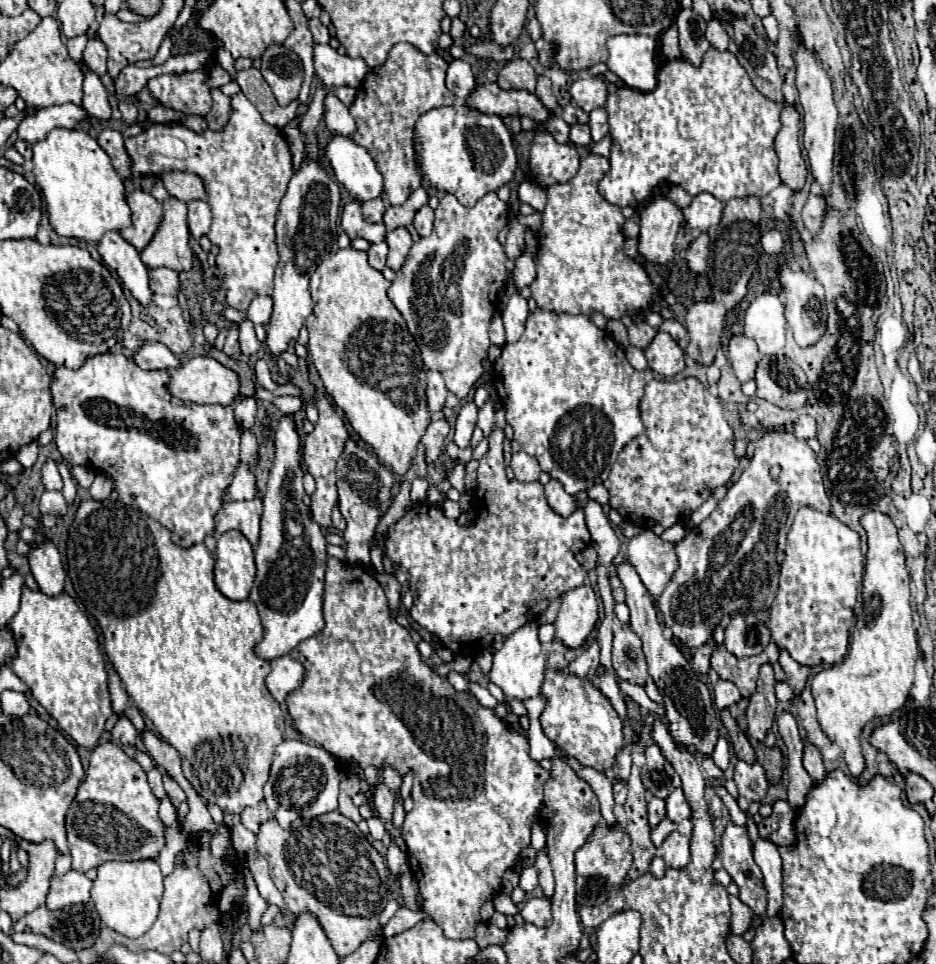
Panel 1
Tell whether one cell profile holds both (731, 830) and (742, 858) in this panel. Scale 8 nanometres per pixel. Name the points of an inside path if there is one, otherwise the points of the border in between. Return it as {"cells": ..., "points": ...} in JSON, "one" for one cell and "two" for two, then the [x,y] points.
{"cells":"one","points":[[739,844]]}

